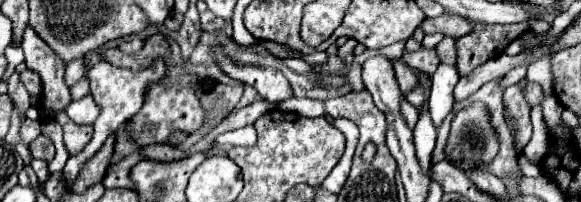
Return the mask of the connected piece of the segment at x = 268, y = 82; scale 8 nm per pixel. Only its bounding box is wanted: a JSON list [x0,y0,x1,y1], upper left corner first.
[218,56,294,104]

